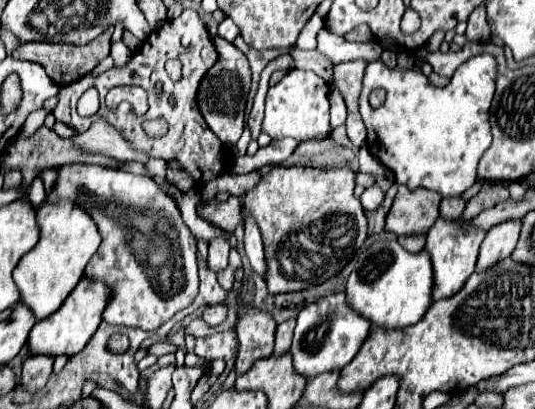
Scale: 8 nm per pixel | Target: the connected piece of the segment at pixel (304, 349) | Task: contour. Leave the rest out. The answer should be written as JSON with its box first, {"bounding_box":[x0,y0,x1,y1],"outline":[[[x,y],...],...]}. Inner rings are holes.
{"bounding_box":[289,292,369,378],"outline":[[[345,292],[329,294],[313,304],[307,304],[297,316],[295,336],[289,350],[293,356],[293,368],[305,378],[313,378],[331,370],[341,370],[353,360],[367,334],[369,322],[345,304]]]}

